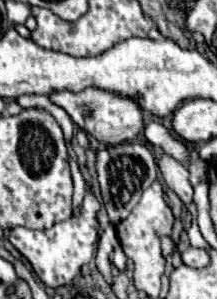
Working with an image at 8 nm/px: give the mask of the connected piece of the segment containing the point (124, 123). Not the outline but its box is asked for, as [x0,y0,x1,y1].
[50,90,144,146]

